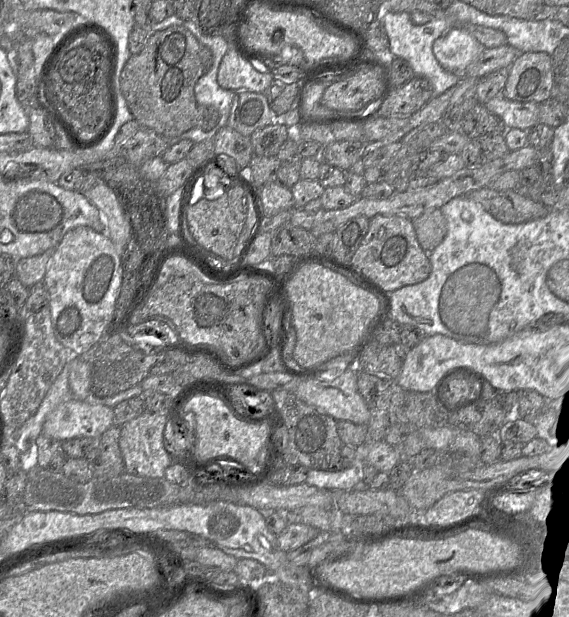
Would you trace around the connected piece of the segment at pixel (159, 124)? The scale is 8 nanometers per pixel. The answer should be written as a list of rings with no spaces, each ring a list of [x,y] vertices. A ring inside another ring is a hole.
[[[173,25],[166,29],[151,32],[143,49],[131,55],[121,73],[121,91],[129,110],[140,128],[148,128],[167,139],[177,139],[191,128],[210,130],[220,119],[216,109],[210,105],[196,102],[193,91],[197,81],[206,74],[213,64],[213,55],[184,26]]]

